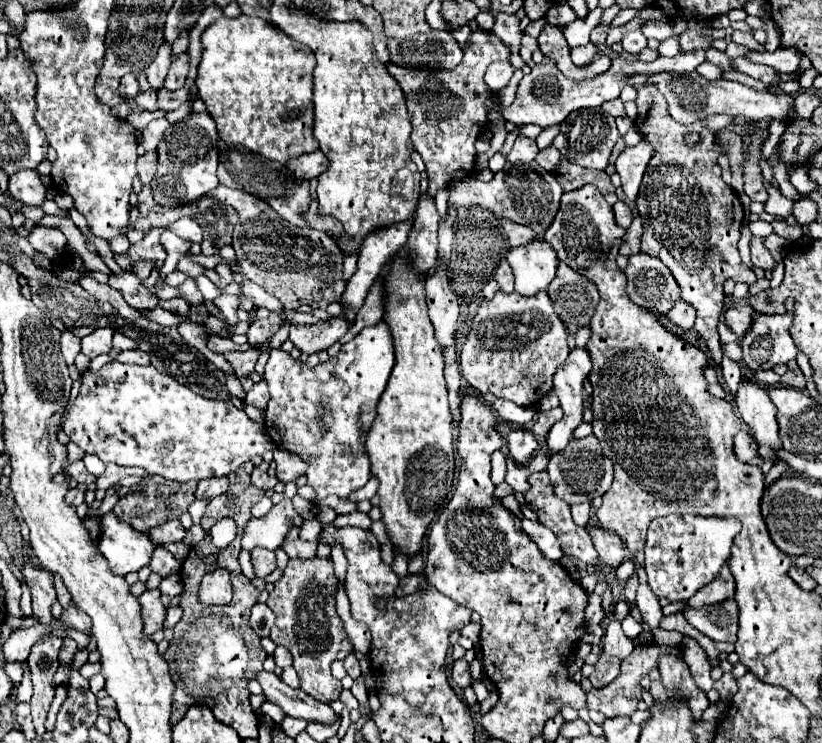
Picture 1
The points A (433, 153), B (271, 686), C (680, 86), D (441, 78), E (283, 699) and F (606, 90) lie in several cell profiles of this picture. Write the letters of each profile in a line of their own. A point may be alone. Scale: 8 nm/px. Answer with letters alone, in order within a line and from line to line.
A D
B E
C
F

